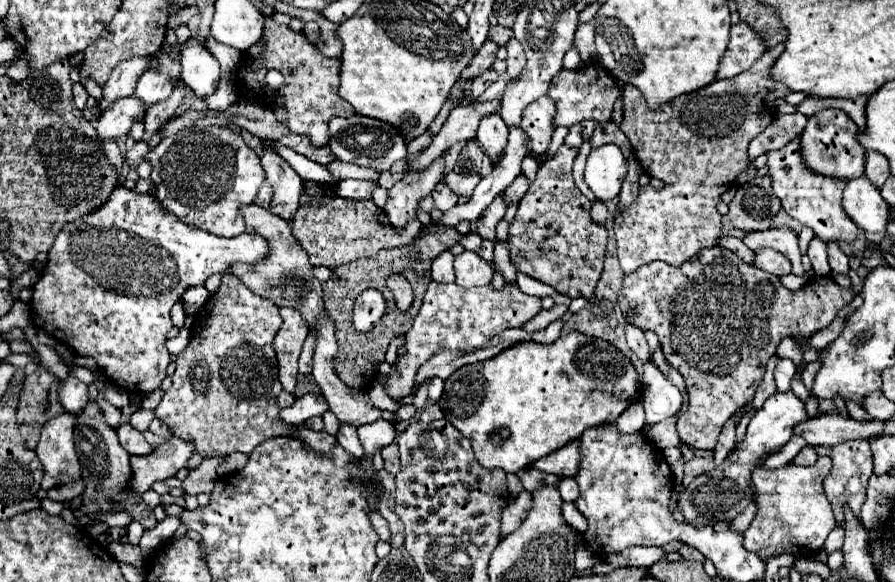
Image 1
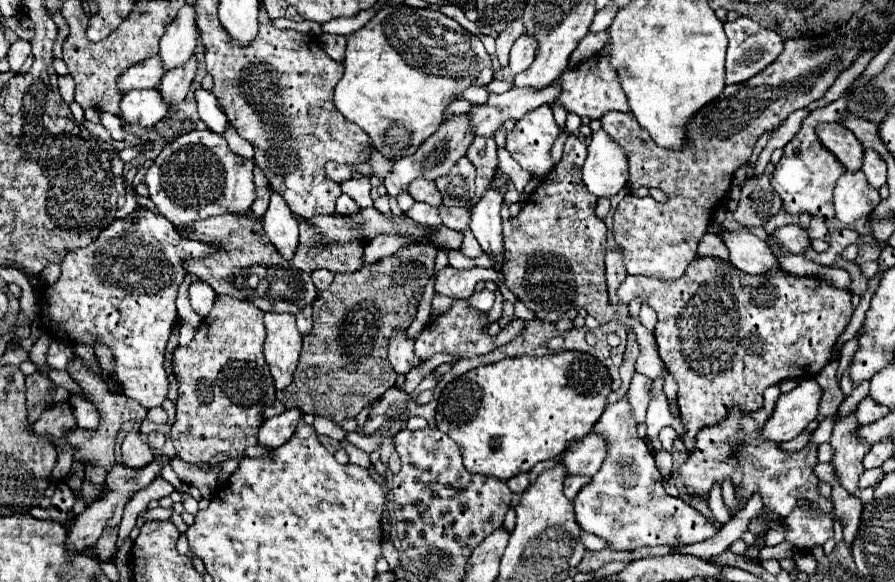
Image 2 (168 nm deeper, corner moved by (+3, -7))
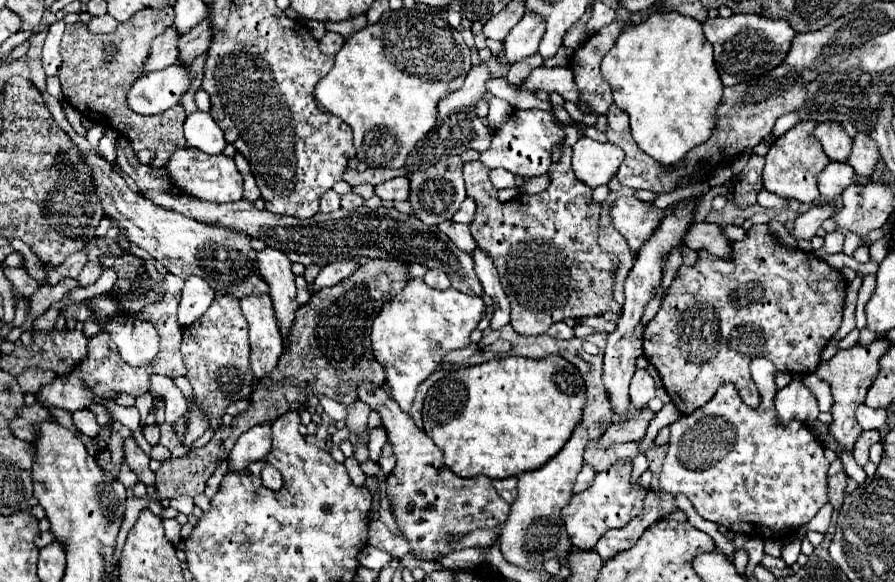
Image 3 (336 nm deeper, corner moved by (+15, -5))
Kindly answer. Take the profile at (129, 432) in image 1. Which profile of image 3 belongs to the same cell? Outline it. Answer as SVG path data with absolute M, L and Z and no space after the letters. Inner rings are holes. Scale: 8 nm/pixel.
M126 438L124 440L124 452L126 452L126 462L130 466L130 470L138 476L140 482L144 482L146 486L154 486L154 472L150 470L150 458L138 448L138 444L134 442L134 438Z

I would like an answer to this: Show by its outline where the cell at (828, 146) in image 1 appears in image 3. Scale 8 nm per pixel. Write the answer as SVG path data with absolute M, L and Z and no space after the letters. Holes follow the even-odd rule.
M824 122L818 124L814 130L814 136L820 140L824 152L830 160L846 162L852 148L852 138L844 132L844 128L838 122Z

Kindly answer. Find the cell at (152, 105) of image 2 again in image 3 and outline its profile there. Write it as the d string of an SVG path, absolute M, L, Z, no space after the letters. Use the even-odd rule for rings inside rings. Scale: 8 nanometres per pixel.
M172 64L168 68L150 72L142 76L128 92L128 106L142 114L160 114L180 102L180 98L190 90L192 72L182 64Z

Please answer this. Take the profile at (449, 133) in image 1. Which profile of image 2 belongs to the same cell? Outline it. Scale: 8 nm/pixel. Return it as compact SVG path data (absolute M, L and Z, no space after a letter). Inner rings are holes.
M556 80L554 86L548 86L548 90L512 88L504 94L490 94L488 102L472 106L468 124L476 136L494 136L506 120L518 120L528 110L534 110L534 106L550 104L558 92L560 82Z

